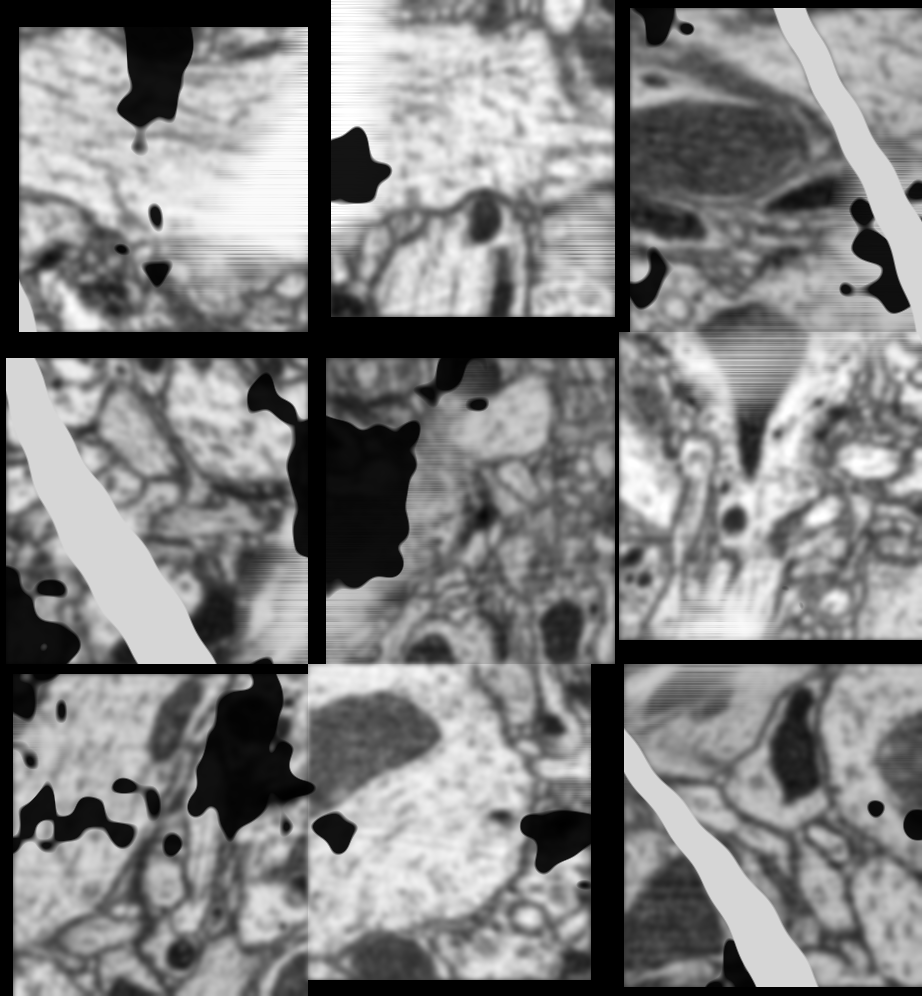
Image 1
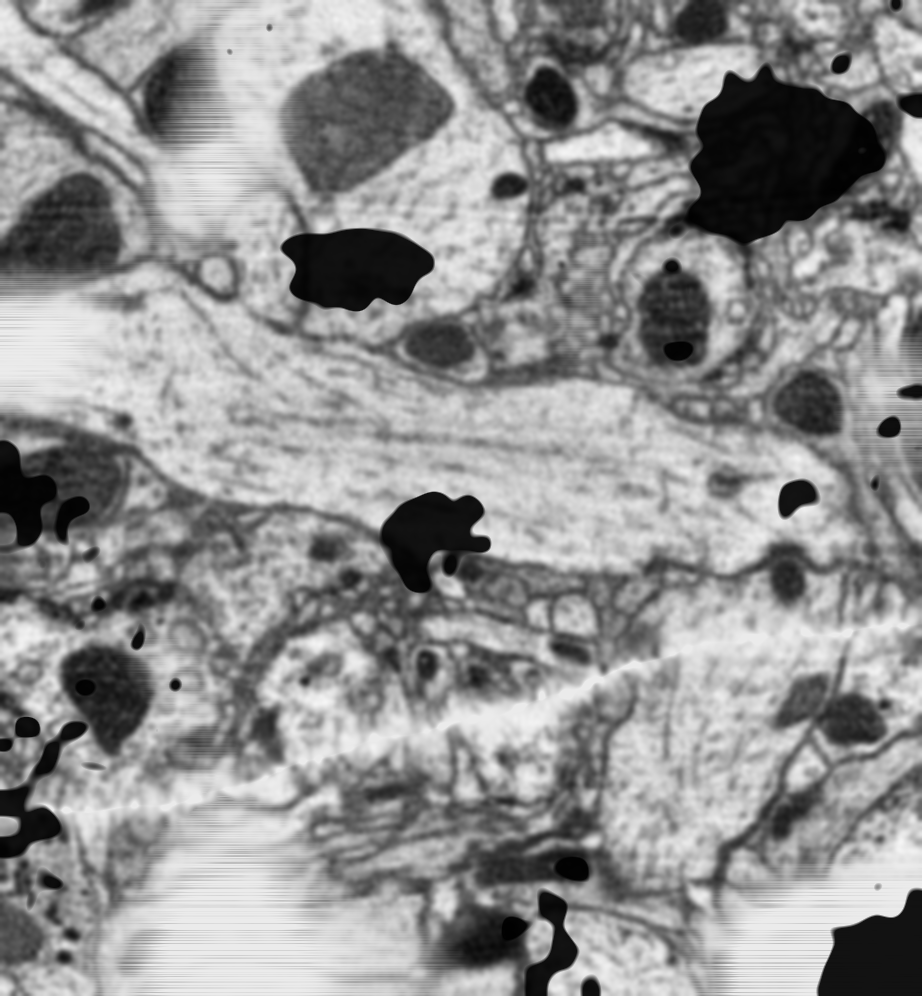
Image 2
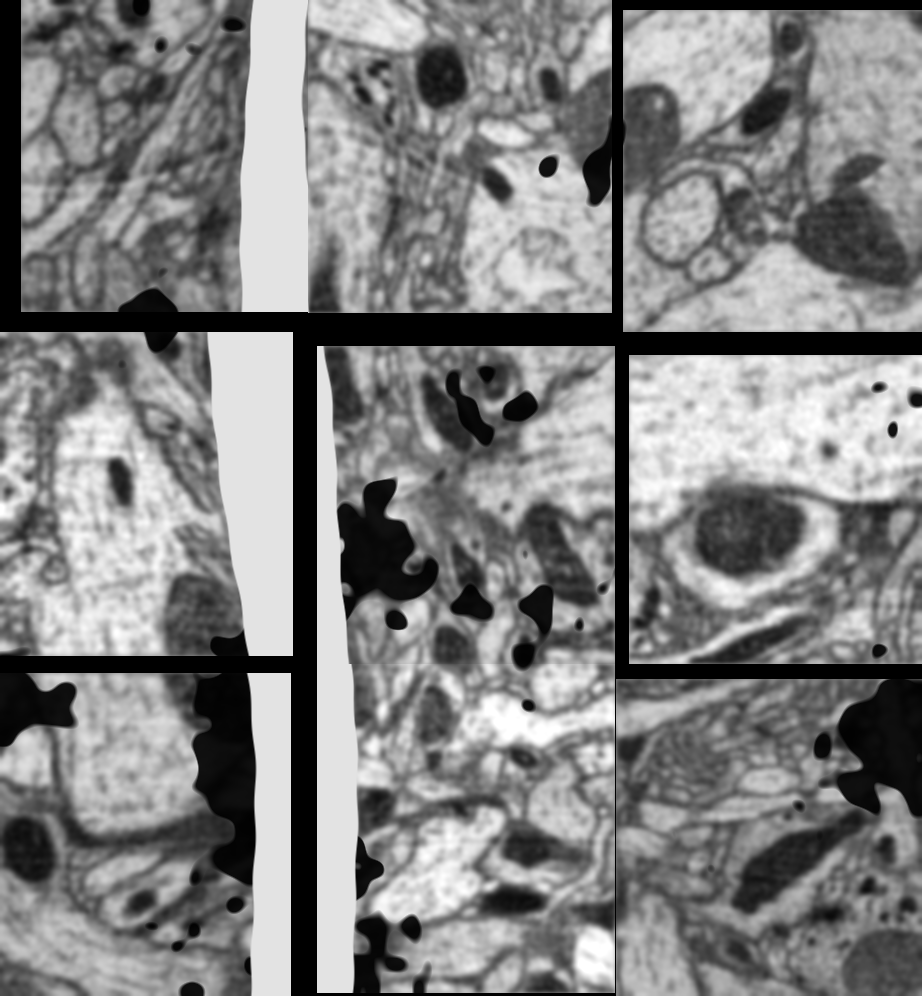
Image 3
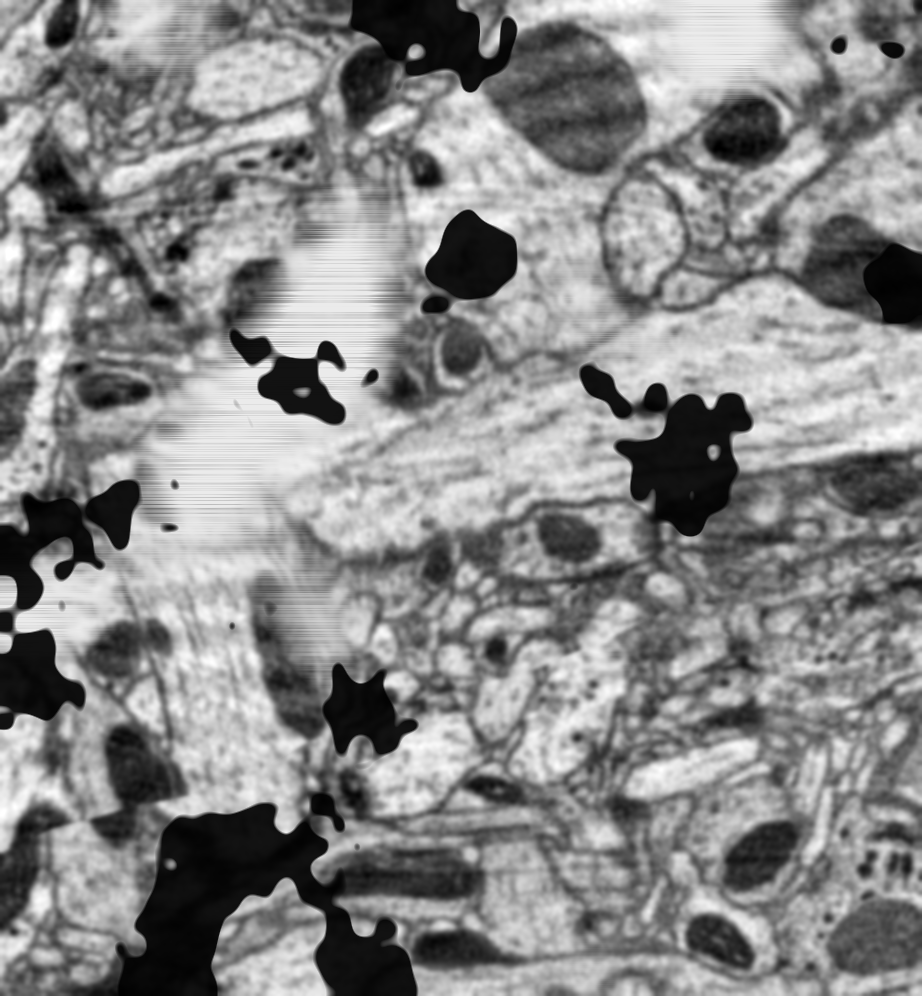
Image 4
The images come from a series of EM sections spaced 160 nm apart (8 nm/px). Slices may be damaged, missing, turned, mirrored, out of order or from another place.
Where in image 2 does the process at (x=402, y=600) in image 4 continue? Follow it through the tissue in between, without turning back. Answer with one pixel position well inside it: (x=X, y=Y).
(x=542, y=582)

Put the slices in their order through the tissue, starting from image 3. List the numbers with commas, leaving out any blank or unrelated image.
3, 4, 2, 1

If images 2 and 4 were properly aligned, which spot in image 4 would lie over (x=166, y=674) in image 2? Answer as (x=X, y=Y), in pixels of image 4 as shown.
(x=732, y=658)

